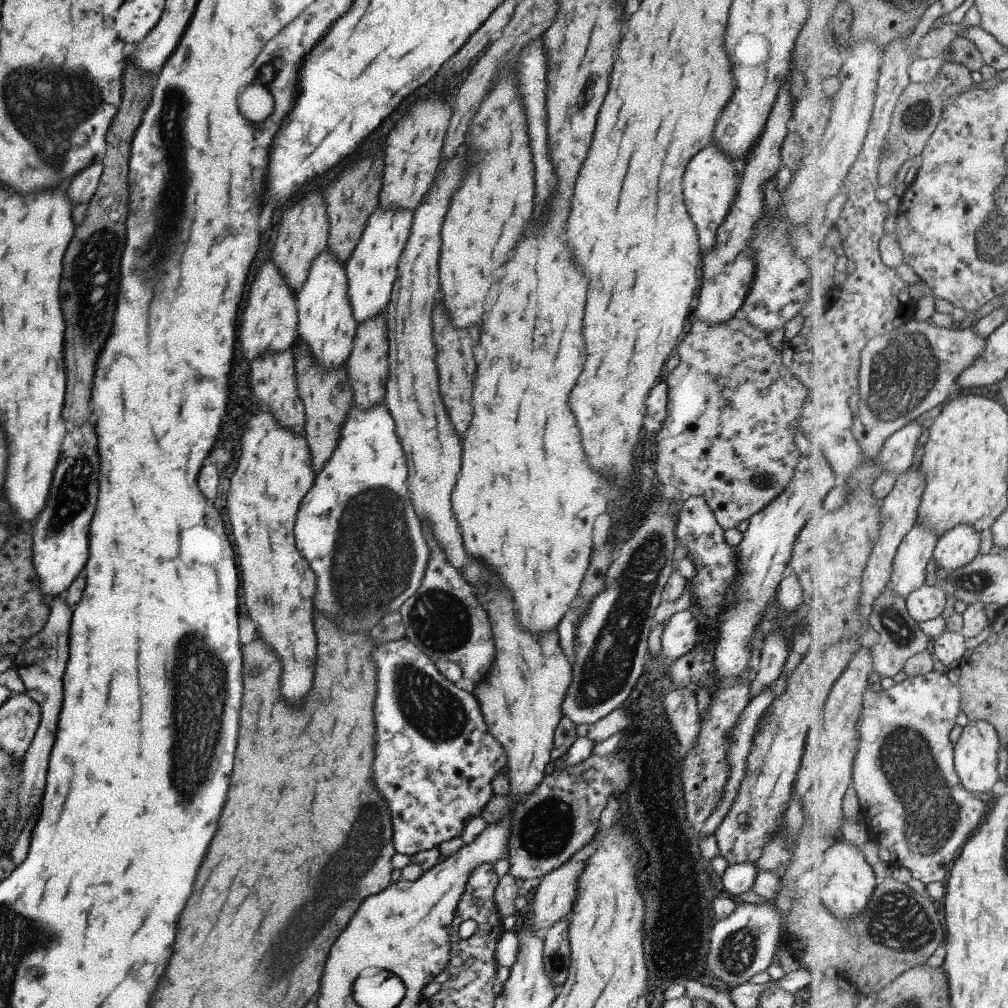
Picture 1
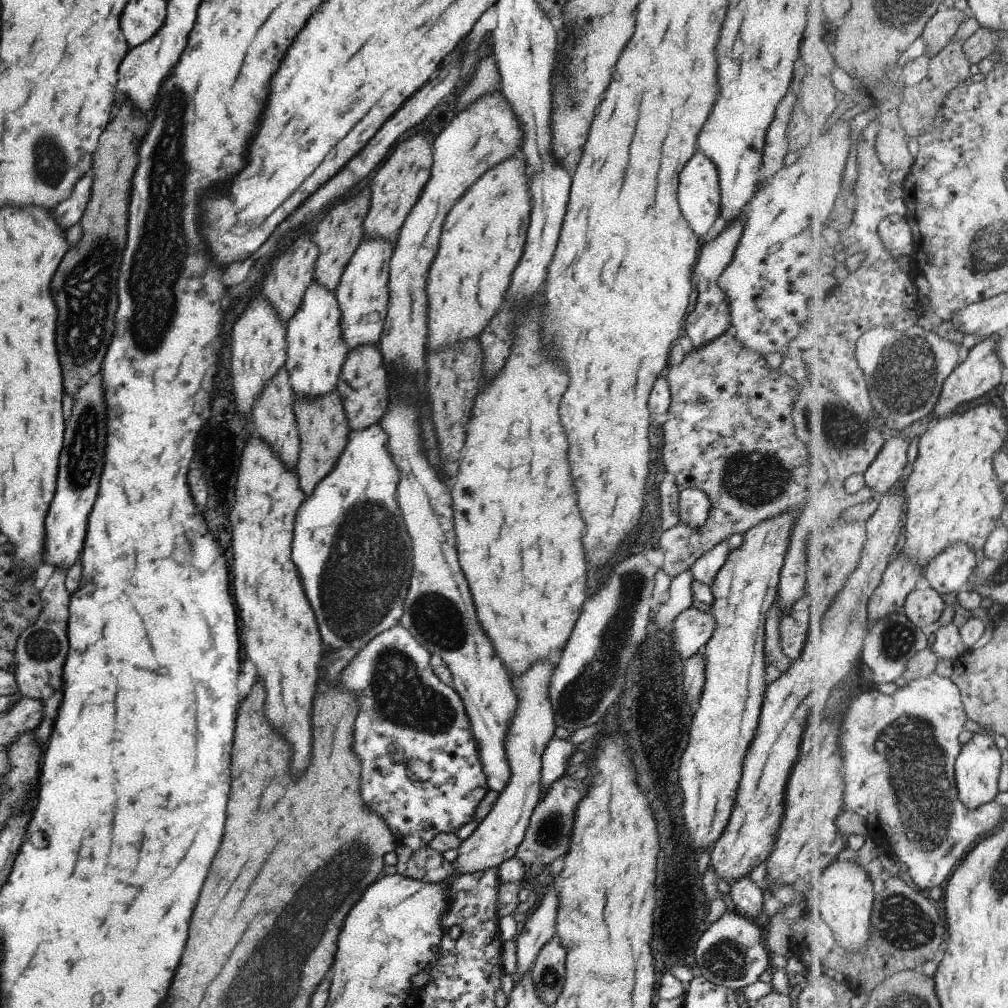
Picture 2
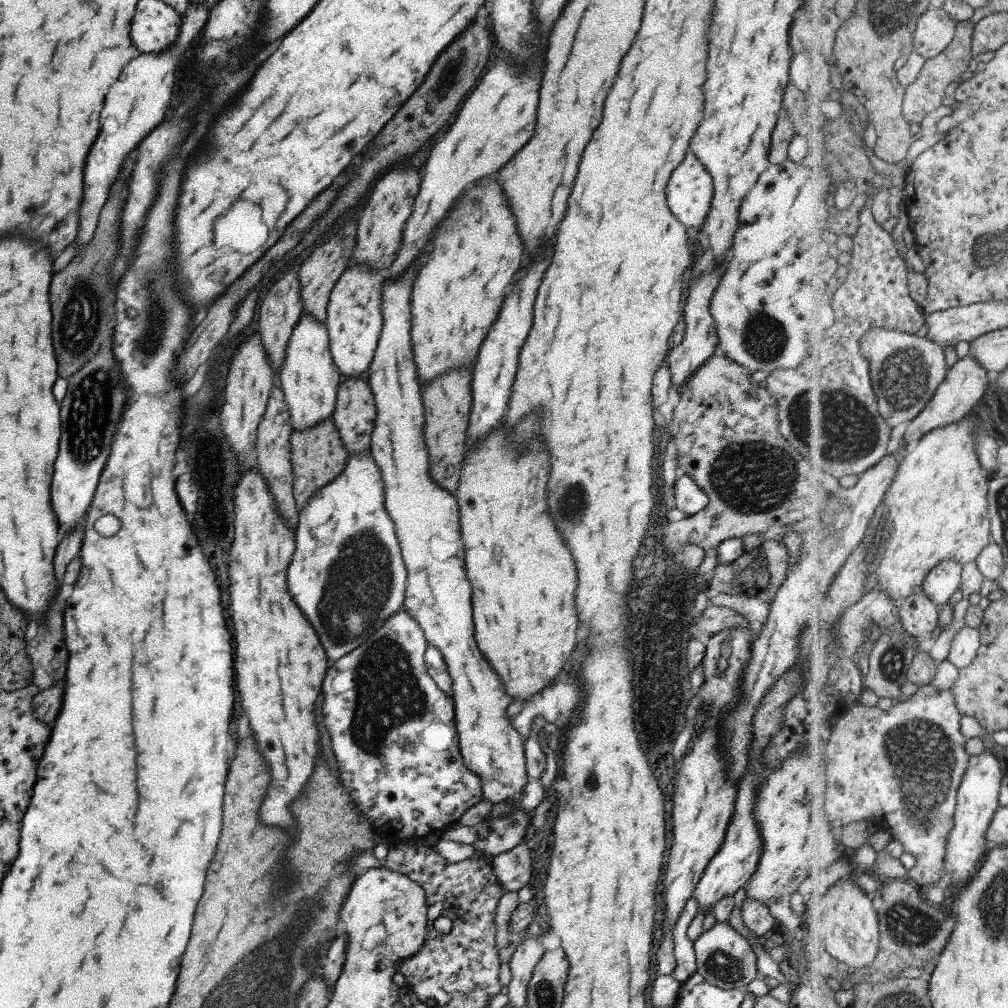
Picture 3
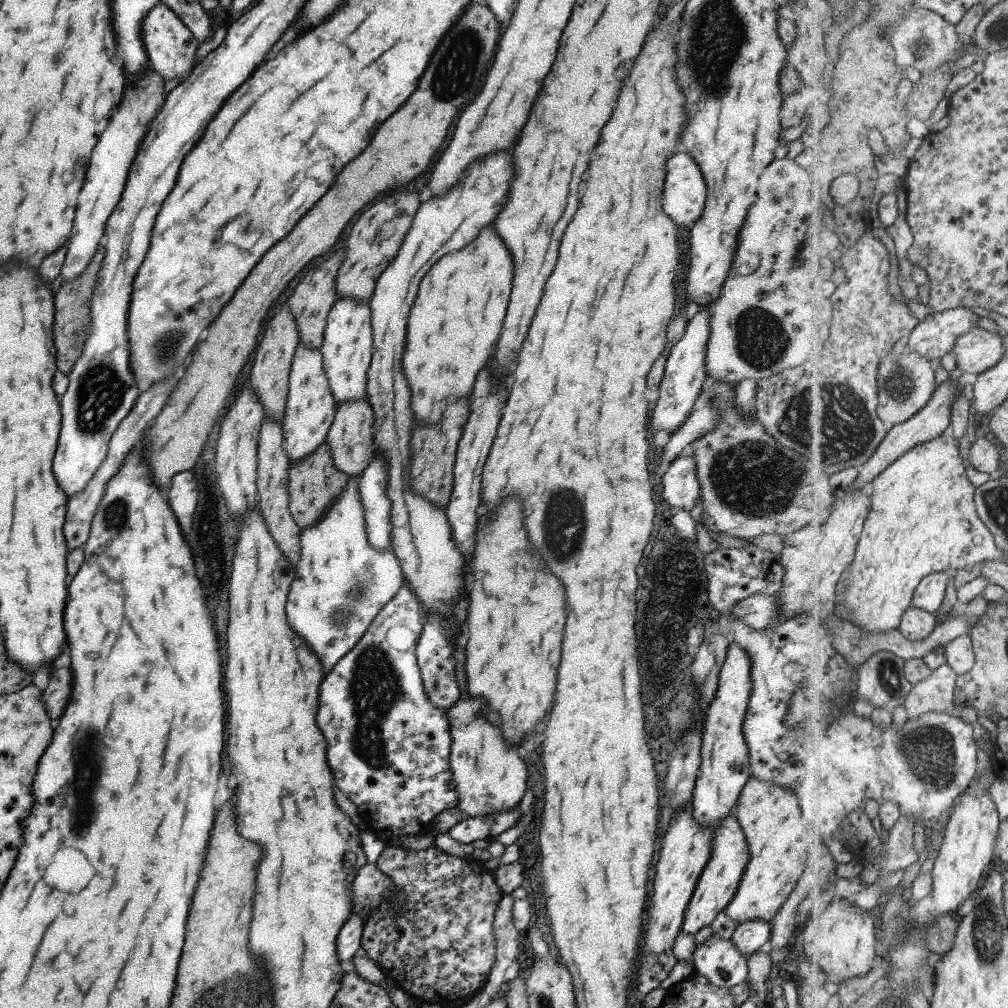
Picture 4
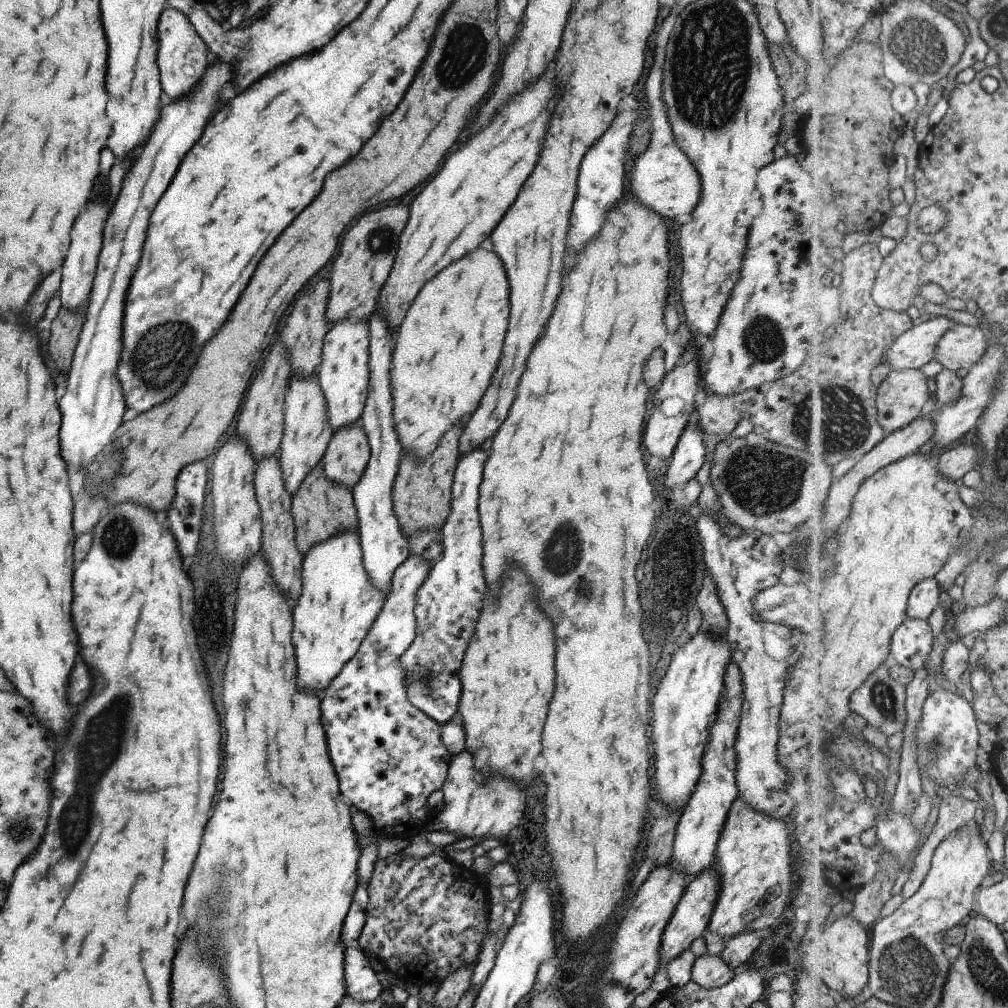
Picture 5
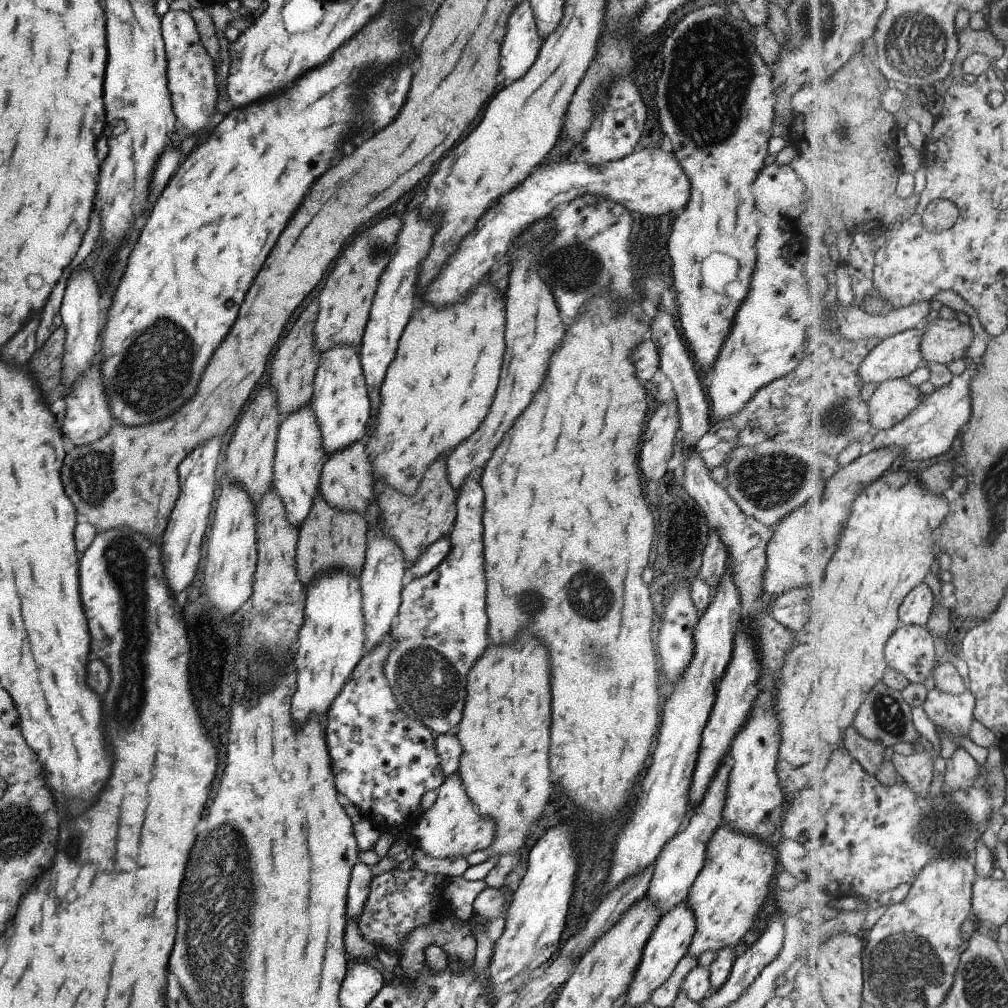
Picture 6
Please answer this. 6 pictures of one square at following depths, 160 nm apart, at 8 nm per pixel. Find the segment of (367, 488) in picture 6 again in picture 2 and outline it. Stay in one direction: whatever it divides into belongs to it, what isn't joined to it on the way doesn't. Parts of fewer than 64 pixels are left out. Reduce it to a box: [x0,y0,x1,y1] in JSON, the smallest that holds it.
[336,343,388,430]

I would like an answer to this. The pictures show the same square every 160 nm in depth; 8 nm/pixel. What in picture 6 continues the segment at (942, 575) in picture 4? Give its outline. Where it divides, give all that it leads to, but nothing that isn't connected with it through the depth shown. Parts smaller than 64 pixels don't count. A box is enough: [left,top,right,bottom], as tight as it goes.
[900,584,935,627]

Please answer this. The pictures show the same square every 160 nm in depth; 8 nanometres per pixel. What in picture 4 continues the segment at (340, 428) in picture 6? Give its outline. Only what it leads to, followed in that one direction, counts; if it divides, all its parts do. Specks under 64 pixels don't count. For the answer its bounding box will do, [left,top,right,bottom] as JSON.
[320,297,372,406]

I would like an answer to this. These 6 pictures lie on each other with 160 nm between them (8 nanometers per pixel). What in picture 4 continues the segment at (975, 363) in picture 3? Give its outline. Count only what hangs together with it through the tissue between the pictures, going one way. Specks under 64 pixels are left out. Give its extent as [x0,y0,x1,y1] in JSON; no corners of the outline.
[849,376,963,491]

